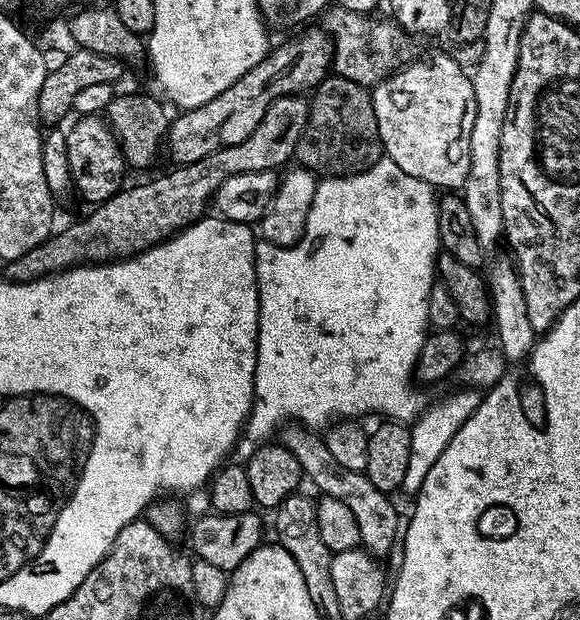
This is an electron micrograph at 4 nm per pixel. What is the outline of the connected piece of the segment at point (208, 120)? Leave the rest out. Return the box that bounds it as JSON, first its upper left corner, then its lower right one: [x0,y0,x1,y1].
[166,26,332,164]

